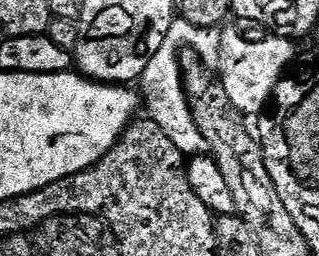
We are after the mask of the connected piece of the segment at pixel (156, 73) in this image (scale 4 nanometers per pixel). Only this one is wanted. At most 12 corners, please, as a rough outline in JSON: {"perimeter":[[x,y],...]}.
{"perimeter":[[181,17],[139,78],[148,118],[187,157],[208,150],[181,54],[219,66],[223,32]]}

